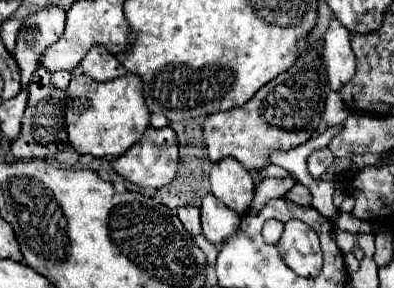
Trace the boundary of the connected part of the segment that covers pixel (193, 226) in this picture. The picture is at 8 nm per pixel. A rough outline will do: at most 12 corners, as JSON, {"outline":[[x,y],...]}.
{"outline":[[180,206],[178,218],[196,236],[202,232],[200,210],[196,206]]}

